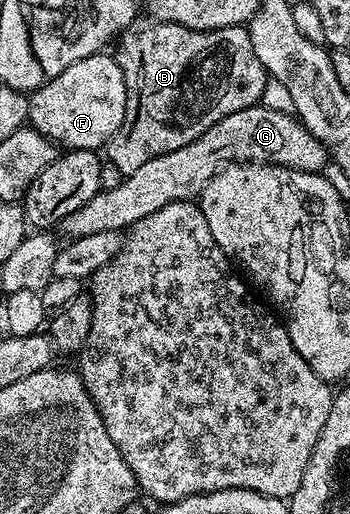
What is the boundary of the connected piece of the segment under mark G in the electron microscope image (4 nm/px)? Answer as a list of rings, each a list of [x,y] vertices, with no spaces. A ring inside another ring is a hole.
[[[258,103],[249,109],[235,111],[231,115],[227,115],[219,123],[212,125],[206,133],[199,135],[199,139],[195,139],[187,147],[179,147],[179,151],[167,151],[163,155],[147,159],[147,163],[143,163],[143,167],[139,167],[139,171],[125,176],[119,183],[119,187],[102,189],[87,203],[83,203],[83,207],[79,207],[79,211],[67,215],[63,229],[69,232],[70,238],[96,237],[99,231],[111,231],[112,229],[128,230],[129,226],[135,224],[139,219],[167,207],[167,203],[196,198],[205,190],[207,183],[217,174],[218,169],[230,163],[286,165],[308,173],[319,173],[324,170],[327,164],[327,150],[311,131],[305,129],[305,126],[294,114],[265,109]]]

